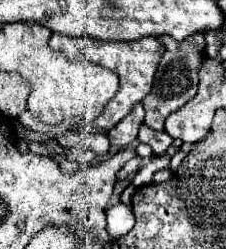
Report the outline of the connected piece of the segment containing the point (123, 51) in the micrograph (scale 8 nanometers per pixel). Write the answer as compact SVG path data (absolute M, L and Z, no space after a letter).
M83 36L83 38L69 38L65 42L65 54L69 58L81 58L83 62L91 62L91 64L109 68L119 76L119 80L121 80L119 92L115 94L115 98L109 100L103 114L89 124L91 130L111 130L119 120L123 120L131 112L131 108L135 104L139 104L151 92L157 64L163 54L163 44L153 36L145 36L139 40L131 40L131 42L127 42L127 40L121 40L121 42L119 40L95 40L91 36Z

